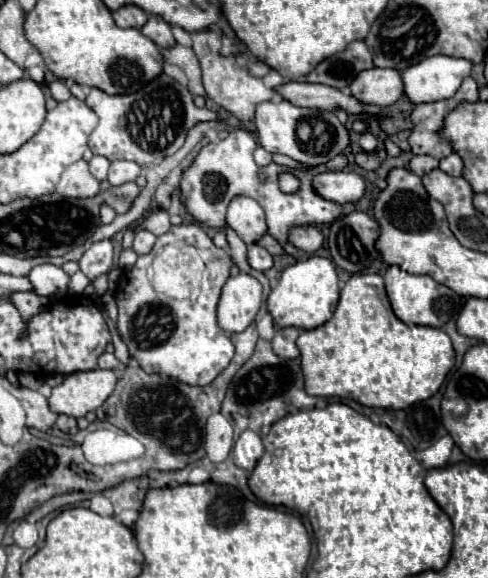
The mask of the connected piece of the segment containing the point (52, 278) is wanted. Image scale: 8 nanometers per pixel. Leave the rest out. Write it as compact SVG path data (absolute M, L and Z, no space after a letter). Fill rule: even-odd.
M53 264L35 266L29 272L29 280L35 288L35 294L39 296L65 296L67 294L69 276L59 266L53 266Z

